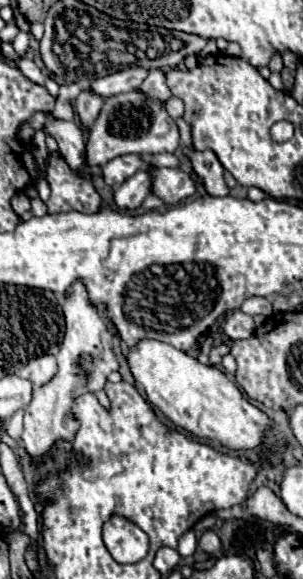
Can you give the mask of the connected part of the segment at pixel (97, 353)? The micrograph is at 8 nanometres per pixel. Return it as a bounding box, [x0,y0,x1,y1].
[17,280,119,464]

